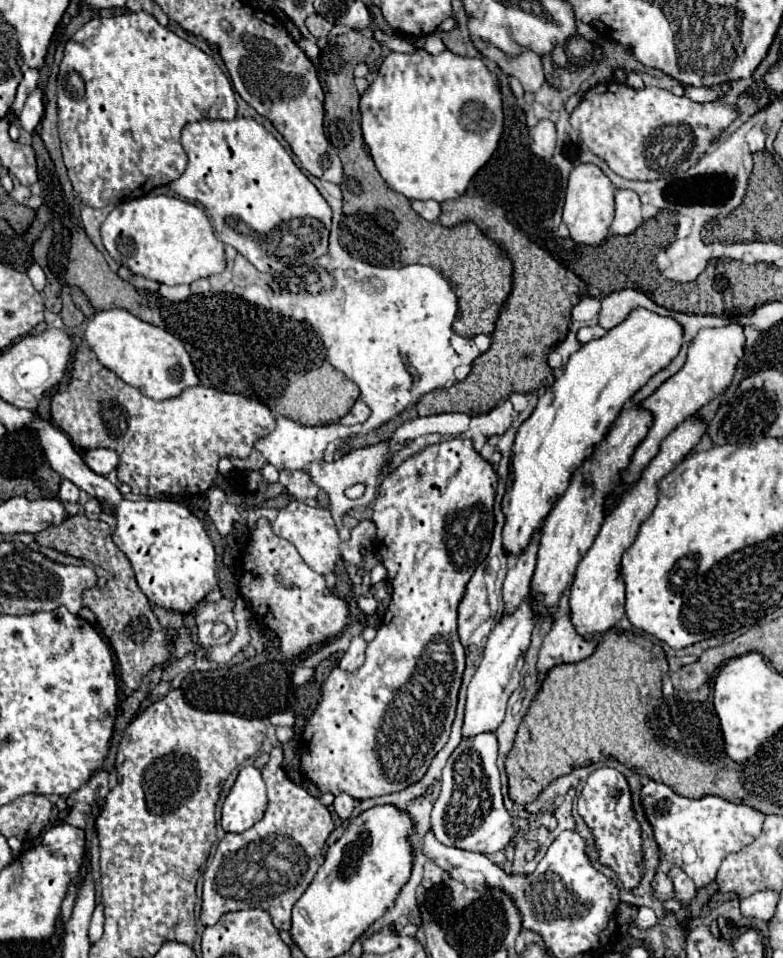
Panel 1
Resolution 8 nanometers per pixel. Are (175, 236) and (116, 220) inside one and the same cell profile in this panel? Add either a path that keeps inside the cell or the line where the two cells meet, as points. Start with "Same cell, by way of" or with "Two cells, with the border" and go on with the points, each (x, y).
Same cell, by way of (166, 225), (136, 223)

